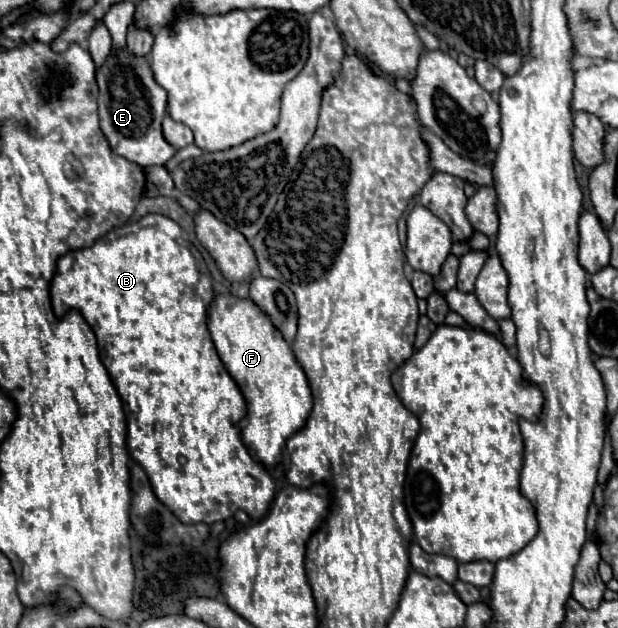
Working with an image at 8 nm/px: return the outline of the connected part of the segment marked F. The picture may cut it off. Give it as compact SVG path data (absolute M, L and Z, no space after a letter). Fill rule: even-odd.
M216 295L216 299L212 301L212 305L208 309L208 329L212 333L216 351L222 359L224 367L228 369L232 379L238 383L238 387L246 399L246 405L248 405L248 417L240 425L240 437L254 461L258 461L258 463L262 461L262 465L266 469L274 469L282 459L282 449L284 449L286 441L294 433L304 429L304 425L310 417L312 391L310 391L308 379L306 379L302 367L298 365L290 345L284 341L282 333L272 325L272 321L250 299L238 299L234 295Z

